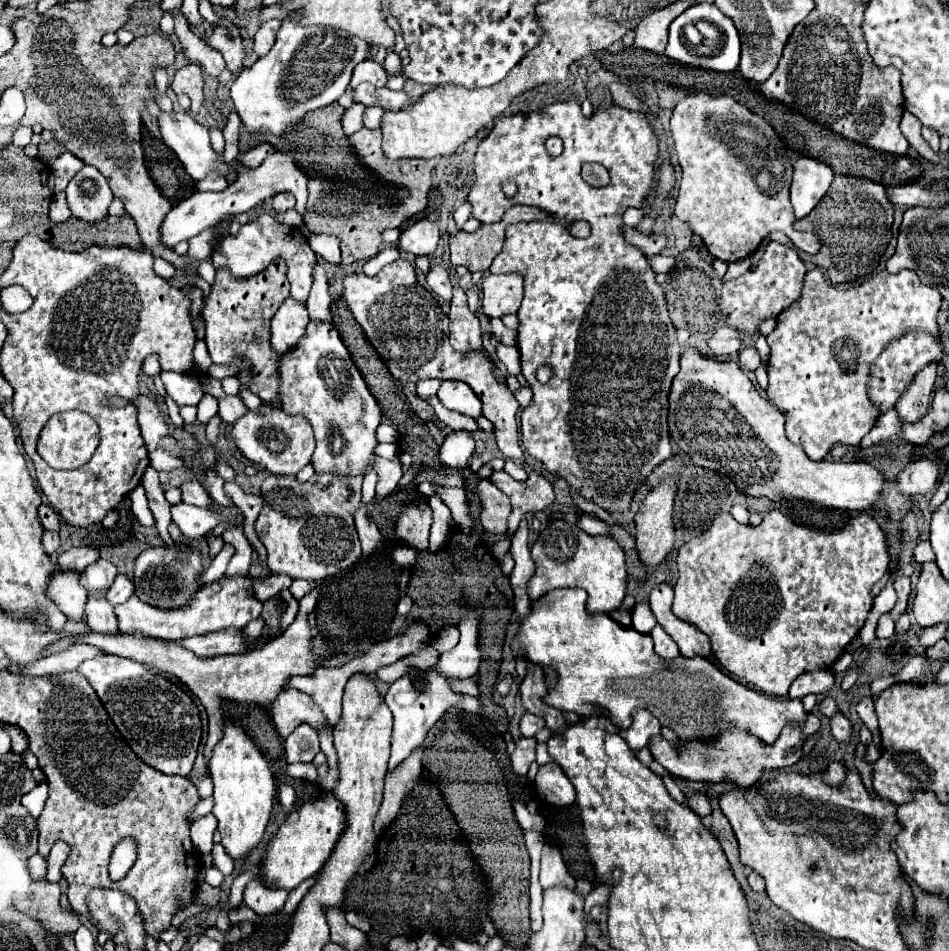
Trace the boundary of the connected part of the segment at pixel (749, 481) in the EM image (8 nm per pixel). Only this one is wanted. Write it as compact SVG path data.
M687 349L681 355L681 371L675 375L669 395L669 429L679 449L683 449L691 457L691 463L727 475L747 497L767 497L773 503L799 499L821 507L857 513L873 509L887 483L885 475L879 469L863 461L811 461L805 451L801 451L801 447L793 445L785 437L783 425L785 419L781 419L775 407L769 407L769 401L759 395L751 379L741 371L737 363L707 359L695 349Z

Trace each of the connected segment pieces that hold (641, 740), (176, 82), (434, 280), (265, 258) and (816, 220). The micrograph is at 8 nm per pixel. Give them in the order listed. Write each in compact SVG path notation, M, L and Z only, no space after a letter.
M637 709L633 713L631 727L621 731L621 737L627 739L627 743L633 751L641 751L643 747L649 747L651 739L657 737L657 735L661 735L661 723L647 709Z
M191 63L175 73L171 87L175 93L185 93L191 99L191 109L189 109L191 115L197 115L199 109L203 107L203 101L205 101L203 85L205 85L205 79L203 79L203 69L199 65Z
M441 265L433 267L429 273L427 273L427 283L429 287L445 301L451 301L453 299L453 285L451 285L451 279L449 279L449 273L447 269L443 269Z
M259 215L255 221L245 223L239 229L237 237L227 237L223 243L213 251L211 263L215 269L227 269L233 279L247 279L253 277L269 267L273 259L283 259L289 267L289 283L291 283L291 297L299 303L305 303L309 291L313 287L313 269L317 265L317 255L309 247L307 239L297 227L289 227L273 219L271 215Z
M837 175L821 203L817 203L817 207L805 219L797 221L797 231L811 231L821 239L819 253L807 255L799 249L797 253L805 263L813 263L825 269L831 283L857 283L871 275L883 259L891 241L893 211L895 209L887 199L883 185L857 177Z

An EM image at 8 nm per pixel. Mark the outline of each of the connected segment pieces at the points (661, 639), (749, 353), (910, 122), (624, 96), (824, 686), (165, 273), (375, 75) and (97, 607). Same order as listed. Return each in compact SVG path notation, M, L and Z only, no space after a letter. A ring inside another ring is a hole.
M653 627L653 631L649 633L653 643L655 643L655 651L659 651L659 655L663 655L665 659L673 659L679 655L679 649L677 649L677 643L673 641L671 635L667 635L663 631L663 627Z
M755 347L741 349L741 353L739 353L739 365L741 365L741 367L745 367L745 369L755 371L755 369L761 365L761 359L759 359L757 349L755 349Z
M907 111L903 113L903 119L901 119L901 131L905 135L905 139L909 141L909 145L919 153L923 155L927 161L933 161L933 149L925 143L925 139L921 137L921 121L915 117L915 115L909 115Z
M614 82L609 86L609 90L616 105L632 111L641 110L641 112L650 113L648 106L640 102L626 84Z
M821 669L821 671L815 671L815 673L803 673L793 681L787 697L801 699L809 693L819 695L819 693L829 691L831 685L833 685L833 671L829 671L829 669Z
M155 259L155 273L161 277L161 279L165 279L165 281L173 281L175 277L177 277L177 269L171 265L171 263L167 263L165 259Z
M363 61L363 63L359 63L355 67L350 86L355 88L357 85L361 85L361 83L371 83L375 87L385 87L387 85L387 75L385 75L381 65L377 65L373 61Z
M91 599L87 603L87 611L89 611L89 627L97 633L103 635L117 635L121 633L117 627L117 615L113 611L113 607L109 607L109 603L105 603L105 599Z

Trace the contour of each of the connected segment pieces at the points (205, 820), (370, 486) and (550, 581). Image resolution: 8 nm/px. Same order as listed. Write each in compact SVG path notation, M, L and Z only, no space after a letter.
M213 813L193 821L193 825L191 825L191 841L203 855L211 853L211 849L213 849L213 833L215 831L217 831L217 819L215 819Z
M369 469L369 473L363 477L363 499L361 505L367 507L371 503L371 499L375 497L375 487L379 483L379 475L375 469Z
M553 521L531 547L531 557L537 565L529 581L531 601L541 599L553 589L585 589L589 595L589 615L609 615L617 611L625 599L625 553L613 537L587 535L575 523Z

